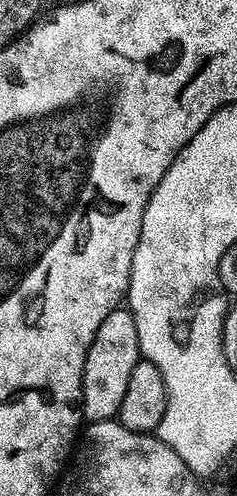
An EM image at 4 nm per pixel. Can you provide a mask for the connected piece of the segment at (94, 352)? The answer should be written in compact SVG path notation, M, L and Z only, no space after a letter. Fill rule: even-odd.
M123 306L115 308L97 326L97 334L93 334L93 342L85 354L83 367L83 419L87 422L96 420L114 420L121 410L121 401L125 398L125 390L129 387L129 377L133 374L133 366L140 359L137 342L137 322L133 322L133 314Z

